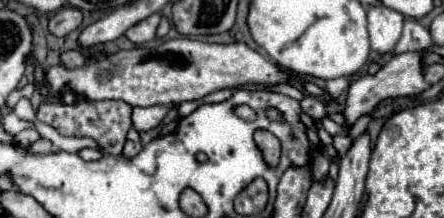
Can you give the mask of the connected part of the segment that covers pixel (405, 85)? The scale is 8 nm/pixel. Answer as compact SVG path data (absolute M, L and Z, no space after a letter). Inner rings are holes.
M424 50L422 52L406 52L406 54L400 54L400 56L394 56L390 62L386 62L376 74L366 74L362 78L358 78L350 90L348 90L348 100L346 100L346 110L344 110L344 116L346 116L346 124L354 124L362 114L366 112L372 112L374 106L386 98L398 98L398 96L416 96L420 94L422 90L428 88L422 72L420 72L420 66L422 66L422 60L424 60Z

